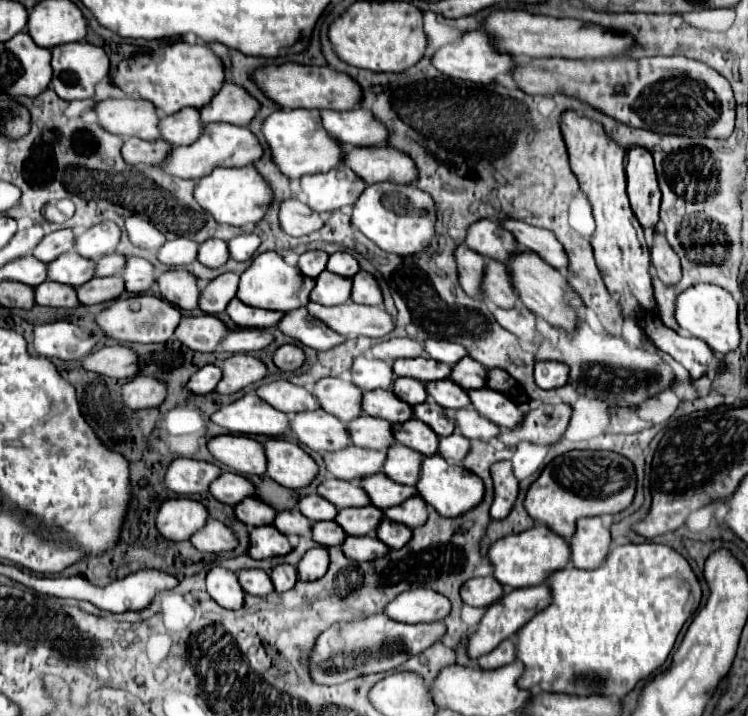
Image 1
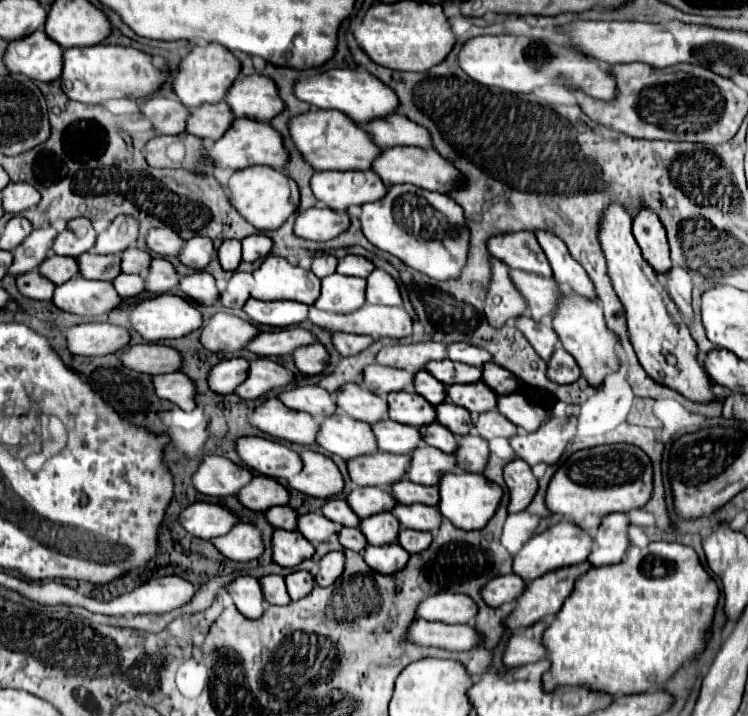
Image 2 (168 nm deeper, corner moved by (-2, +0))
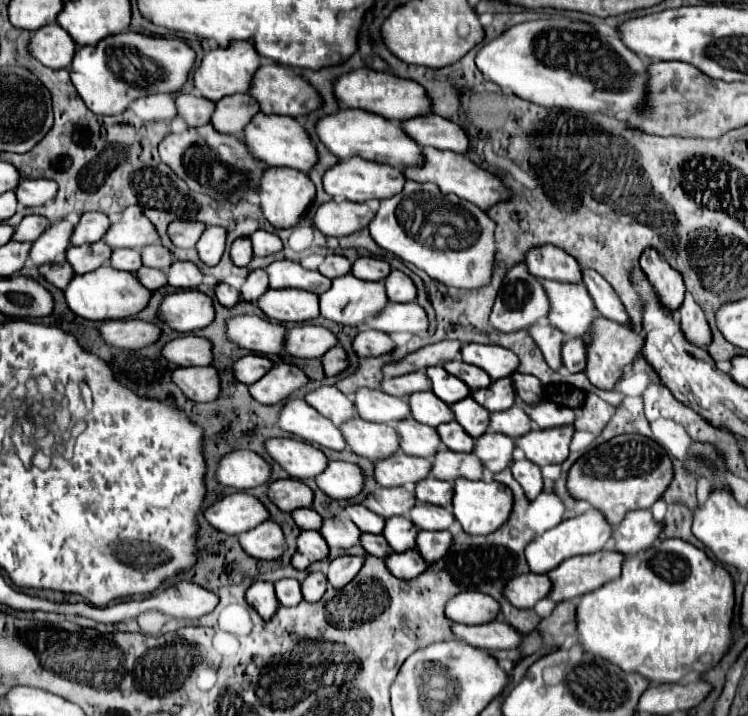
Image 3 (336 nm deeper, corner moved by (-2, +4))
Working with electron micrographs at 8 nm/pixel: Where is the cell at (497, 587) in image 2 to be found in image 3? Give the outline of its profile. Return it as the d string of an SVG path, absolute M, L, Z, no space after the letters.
M527 573L517 575L505 585L505 595L517 609L533 609L537 601L549 595L549 587L553 587L547 575Z

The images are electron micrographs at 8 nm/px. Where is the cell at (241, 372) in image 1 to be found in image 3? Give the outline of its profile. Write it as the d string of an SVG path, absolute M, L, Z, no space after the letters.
M279 363L257 383L249 385L249 391L259 403L275 405L287 399L297 389L305 387L307 383L309 383L309 377L299 367L289 363Z

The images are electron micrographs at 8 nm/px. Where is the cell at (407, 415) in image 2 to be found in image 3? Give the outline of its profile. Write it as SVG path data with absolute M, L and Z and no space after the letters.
M431 391L413 393L409 405L411 405L411 417L419 423L439 427L441 423L453 421L453 411L449 411L449 405L437 399L437 395L433 395Z

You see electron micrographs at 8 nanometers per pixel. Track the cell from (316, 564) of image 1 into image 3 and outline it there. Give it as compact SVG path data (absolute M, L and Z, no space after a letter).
M343 555L331 561L329 565L329 573L327 579L335 589L345 587L353 577L357 577L357 571L361 571L363 567L363 557L353 557L353 555Z

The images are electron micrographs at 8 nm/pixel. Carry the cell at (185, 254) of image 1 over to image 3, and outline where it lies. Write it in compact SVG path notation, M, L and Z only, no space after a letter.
M207 227L197 243L197 251L199 251L201 261L207 265L217 265L223 257L225 241L227 241L225 227Z

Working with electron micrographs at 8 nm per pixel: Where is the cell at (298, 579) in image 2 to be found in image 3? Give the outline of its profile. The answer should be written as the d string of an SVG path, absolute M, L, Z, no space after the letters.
M309 573L307 579L301 583L301 589L303 589L303 597L305 601L319 601L325 591L327 591L327 577L323 573Z

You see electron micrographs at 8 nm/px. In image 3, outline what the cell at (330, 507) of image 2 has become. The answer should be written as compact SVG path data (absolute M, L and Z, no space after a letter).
M351 505L347 507L347 515L351 521L363 531L363 533L375 533L379 535L385 527L385 519L373 511L369 511L365 505Z

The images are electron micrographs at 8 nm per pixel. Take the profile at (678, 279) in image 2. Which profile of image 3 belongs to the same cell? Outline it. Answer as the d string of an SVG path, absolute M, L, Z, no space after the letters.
M687 293L685 301L679 309L679 323L681 331L685 331L685 337L695 345L695 347L707 347L711 343L711 329L709 323L703 315L703 309L693 301L693 297Z

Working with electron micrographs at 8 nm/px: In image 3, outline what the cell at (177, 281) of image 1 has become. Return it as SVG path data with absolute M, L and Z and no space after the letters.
M219 283L219 285L215 287L215 295L217 295L217 299L219 299L219 303L221 303L223 307L233 307L233 305L241 299L239 291L233 289L233 287L229 287L229 285L225 285L225 283Z

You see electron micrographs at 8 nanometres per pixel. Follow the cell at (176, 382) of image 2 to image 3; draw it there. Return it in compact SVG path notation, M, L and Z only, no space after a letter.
M213 365L207 367L179 367L173 381L193 401L215 401L221 395L221 379Z

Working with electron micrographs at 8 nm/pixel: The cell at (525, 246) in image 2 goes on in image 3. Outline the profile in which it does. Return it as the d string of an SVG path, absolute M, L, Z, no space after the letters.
M553 245L531 249L527 253L525 263L529 267L529 273L533 273L539 279L549 279L549 281L559 281L559 283L581 283L583 281L583 273L575 257L567 255L565 251Z

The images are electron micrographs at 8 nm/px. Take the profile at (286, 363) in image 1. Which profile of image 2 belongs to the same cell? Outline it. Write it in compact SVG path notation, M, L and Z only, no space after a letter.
M321 343L301 347L293 353L293 363L305 375L319 375L327 365L327 351Z

